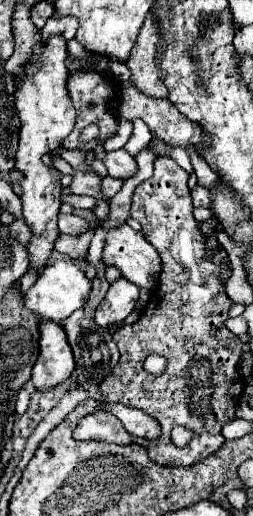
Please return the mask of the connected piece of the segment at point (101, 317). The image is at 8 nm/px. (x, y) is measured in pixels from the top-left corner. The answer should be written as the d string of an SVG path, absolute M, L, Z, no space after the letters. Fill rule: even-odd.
M123 276L117 278L109 286L105 300L97 306L95 322L103 328L107 328L113 322L123 322L133 312L137 298L139 298L139 286Z

